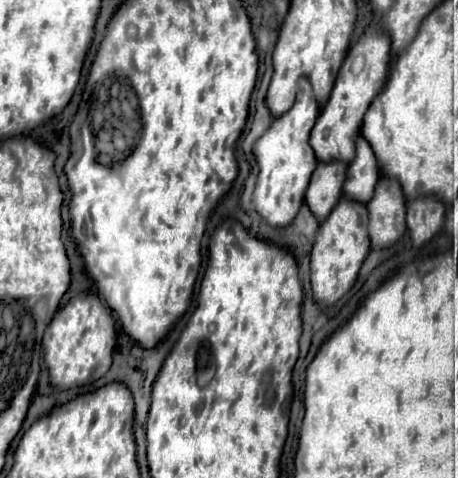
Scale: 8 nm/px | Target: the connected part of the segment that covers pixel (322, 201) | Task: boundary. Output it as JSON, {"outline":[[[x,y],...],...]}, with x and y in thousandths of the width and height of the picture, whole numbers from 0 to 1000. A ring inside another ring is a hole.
{"outline":[[[699,337],[690,358],[681,362],[668,400],[668,425],[690,454],[707,454],[707,446],[716,446],[725,429],[734,429],[734,412],[742,412],[747,404],[755,349],[760,345],[751,337]]]}

